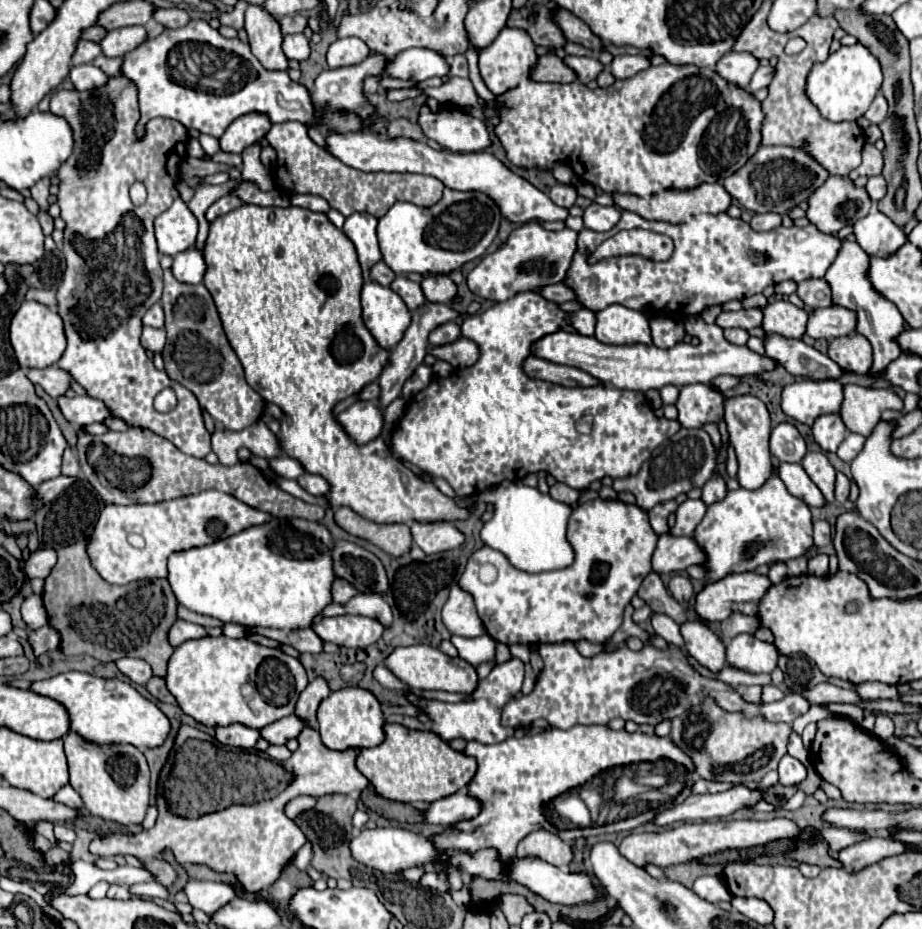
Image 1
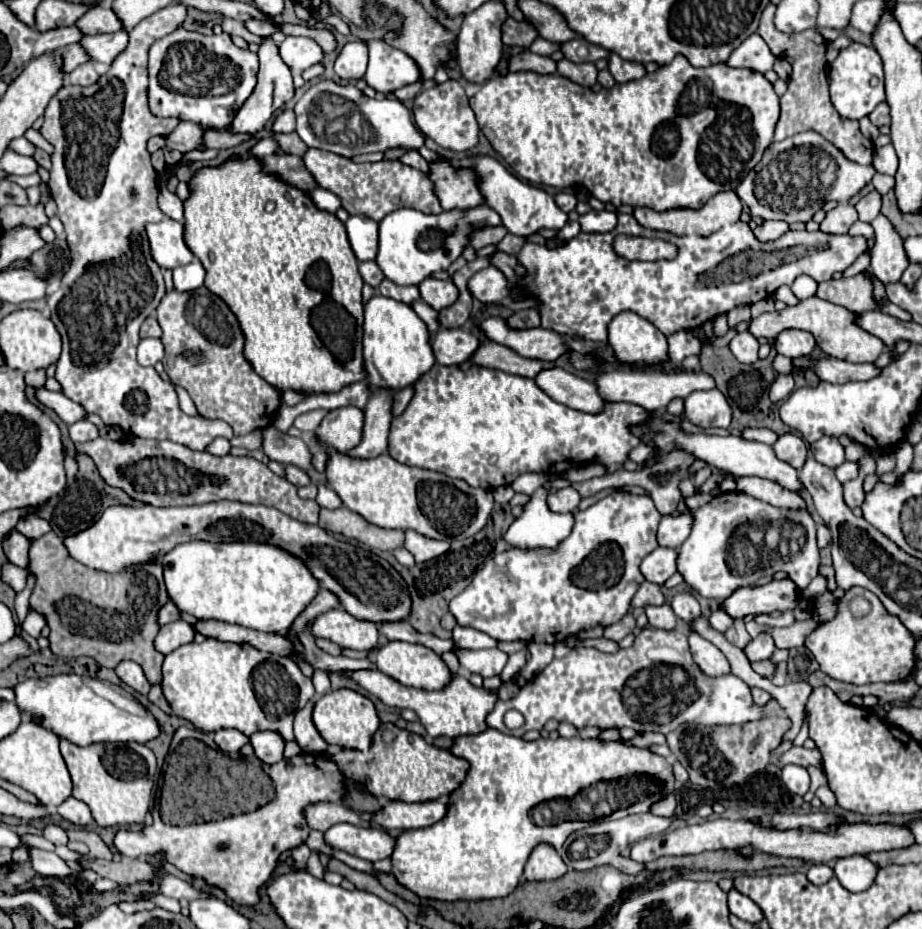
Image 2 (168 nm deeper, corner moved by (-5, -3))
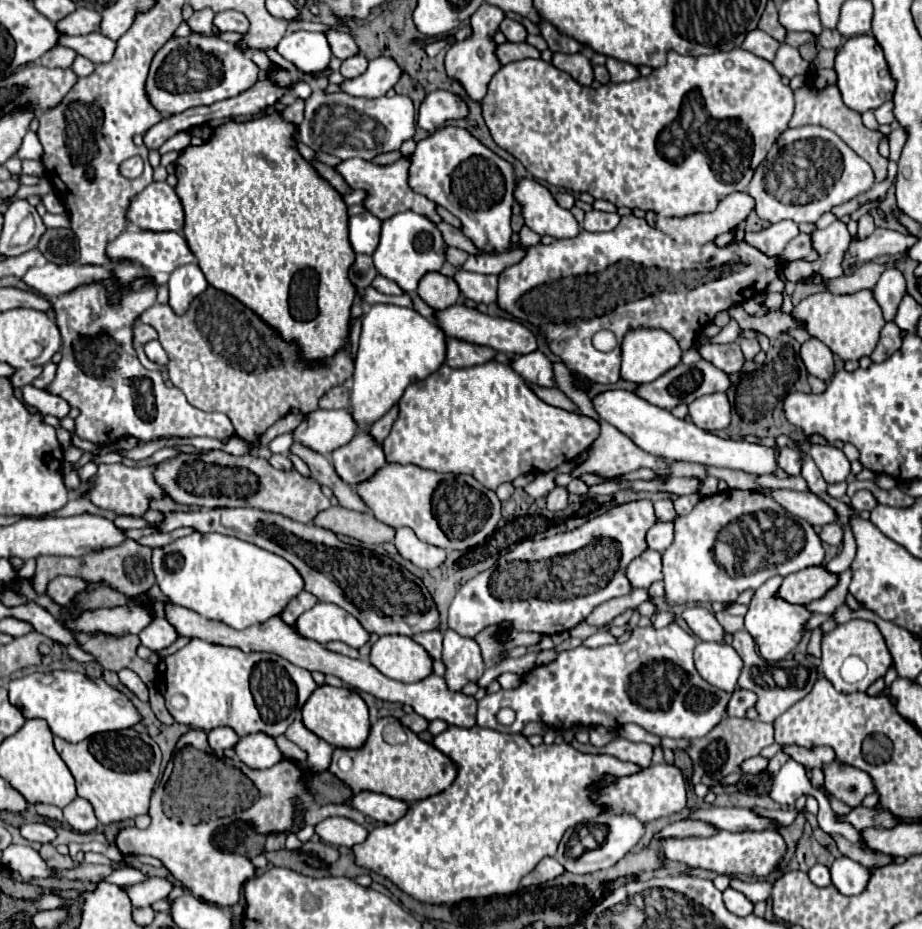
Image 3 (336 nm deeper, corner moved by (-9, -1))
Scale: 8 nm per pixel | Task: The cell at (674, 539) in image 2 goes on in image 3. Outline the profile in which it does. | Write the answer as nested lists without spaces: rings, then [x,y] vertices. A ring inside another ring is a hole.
[[[656,522],[654,528],[650,528],[650,532],[646,532],[646,544],[650,550],[664,552],[672,544],[672,536],[674,536],[672,522],[668,522],[668,524]]]

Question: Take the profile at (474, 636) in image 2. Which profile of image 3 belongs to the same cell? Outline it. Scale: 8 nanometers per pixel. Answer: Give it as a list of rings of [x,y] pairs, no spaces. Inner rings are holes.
[[[454,630],[444,632],[444,680],[452,692],[462,690],[468,682],[476,682],[484,674],[480,648],[472,638],[462,638]]]

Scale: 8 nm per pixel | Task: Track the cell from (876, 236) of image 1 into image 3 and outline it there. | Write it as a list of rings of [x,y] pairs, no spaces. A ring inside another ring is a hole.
[[[894,268],[884,270],[878,284],[872,288],[872,294],[884,312],[884,320],[892,322],[896,316],[898,304],[900,304],[902,296],[906,294],[906,282],[904,282],[902,272],[898,272]]]

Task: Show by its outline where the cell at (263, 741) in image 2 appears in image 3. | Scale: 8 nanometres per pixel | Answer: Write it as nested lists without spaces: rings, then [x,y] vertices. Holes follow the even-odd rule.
[[[266,734],[242,736],[234,746],[236,758],[248,768],[270,768],[282,760],[282,754],[274,740]]]

